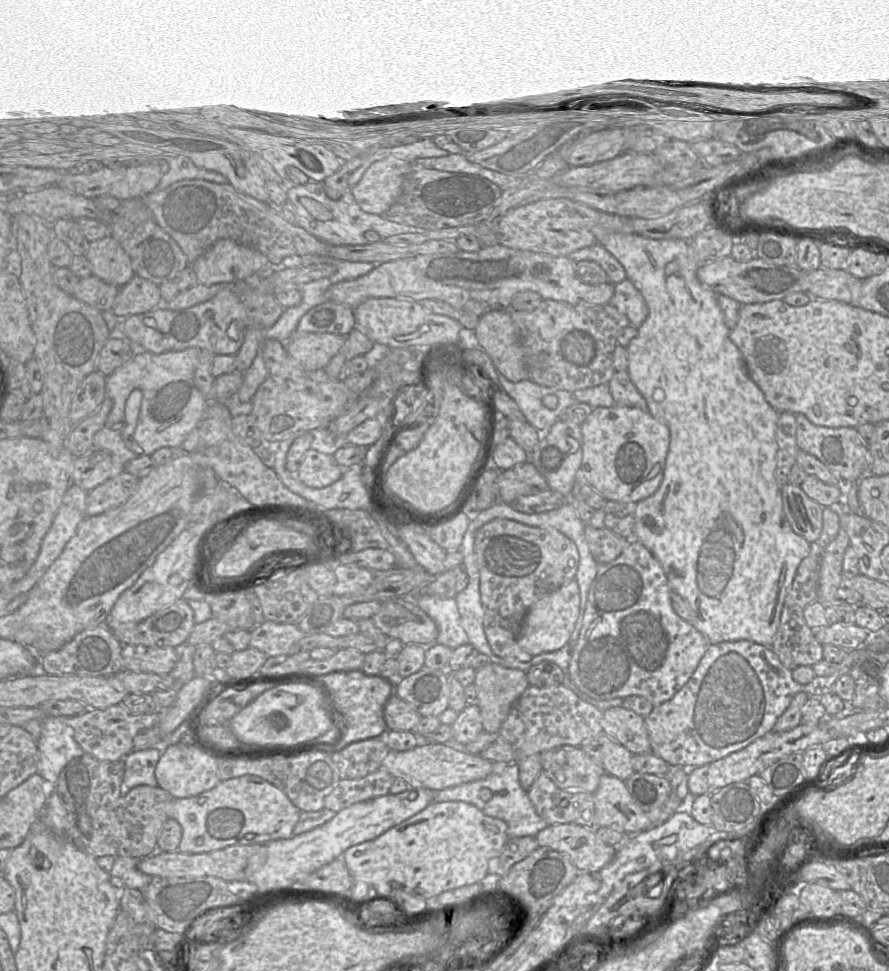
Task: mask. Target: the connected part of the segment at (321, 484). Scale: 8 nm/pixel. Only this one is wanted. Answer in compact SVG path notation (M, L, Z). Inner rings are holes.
M310 448L304 455L297 474L306 486L324 488L339 480L344 469L336 463L333 455Z

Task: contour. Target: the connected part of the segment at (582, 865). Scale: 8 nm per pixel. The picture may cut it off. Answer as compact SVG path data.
M573 823L548 825L535 836L539 847L547 847L566 854L579 872L597 874L615 856L616 848L600 841L595 828Z

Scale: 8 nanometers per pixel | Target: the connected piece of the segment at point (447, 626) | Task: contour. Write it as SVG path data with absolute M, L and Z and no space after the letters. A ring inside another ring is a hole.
M415 594L414 602L436 624L438 636L436 643L455 649L469 643L461 626L460 615L454 598L442 598L428 594Z

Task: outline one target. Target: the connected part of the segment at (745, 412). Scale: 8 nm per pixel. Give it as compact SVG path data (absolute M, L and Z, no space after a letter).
M614 233L614 234L610 234L606 236L604 239L601 240L601 243L598 243L598 244L601 244L609 253L611 253L612 256L614 256L614 258L616 258L617 261L623 266L627 275L627 279L630 280L633 283L633 285L640 291L640 293L644 297L645 302L647 304L648 316L646 320L643 322L643 324L637 329L637 335L629 342L629 344L626 347L627 360L628 360L627 372L628 372L631 382L634 384L634 386L637 388L640 394L644 397L647 404L648 412L651 415L653 415L656 419L660 420L665 425L667 425L670 432L669 449L668 449L668 453L667 453L667 457L665 461L665 466L663 469L663 478L662 478L661 484L654 494L636 503L635 510L633 513L633 517L634 517L633 537L626 538L626 539L636 539L642 545L644 545L652 553L652 555L658 560L658 562L660 563L664 571L664 574L666 575L666 578L669 582L669 585L672 591L678 593L694 611L693 620L689 623L692 624L699 632L701 632L711 644L717 644L720 642L728 642L728 641L748 640L748 641L752 641L766 647L771 647L772 642L775 638L779 623L780 623L781 611L783 608L785 597L793 582L793 578L795 576L795 573L797 571L799 564L810 552L810 543L807 542L803 537L796 534L792 530L790 524L788 523L783 511L780 486L777 484L776 479L775 479L776 455L777 455L777 443L776 443L776 438L775 438L775 432L776 432L776 425L777 425L779 412L777 412L766 401L763 392L756 385L756 383L750 378L740 350L731 341L729 337L730 330L725 324L723 311L718 304L718 301L717 301L718 294L714 292L713 290L705 287L698 280L696 276L696 271L699 267L699 264L692 256L692 250L691 250L689 241L690 240L684 240L684 239L652 239L652 238L643 237L637 234Z

